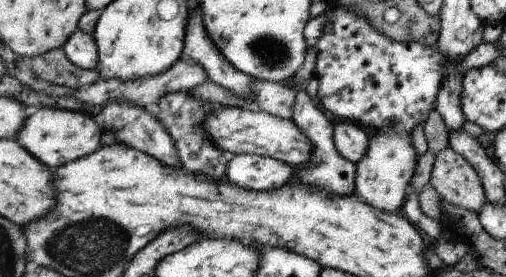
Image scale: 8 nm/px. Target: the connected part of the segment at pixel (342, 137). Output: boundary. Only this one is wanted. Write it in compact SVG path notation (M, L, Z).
M349 120L340 121L333 124L335 127L335 144L337 151L350 162L357 165L360 159L367 154L367 135Z

